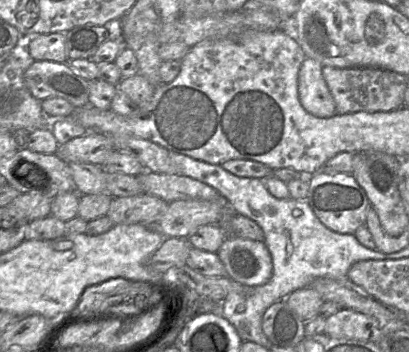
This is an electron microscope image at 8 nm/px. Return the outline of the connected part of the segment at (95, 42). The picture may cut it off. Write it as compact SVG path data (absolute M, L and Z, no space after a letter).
M77 26L65 33L69 60L91 59L105 41L110 40L110 31L105 26Z

